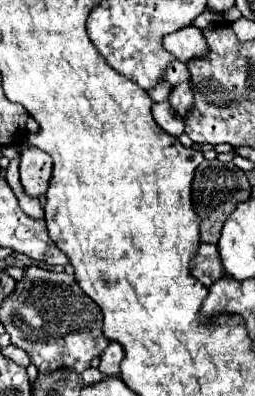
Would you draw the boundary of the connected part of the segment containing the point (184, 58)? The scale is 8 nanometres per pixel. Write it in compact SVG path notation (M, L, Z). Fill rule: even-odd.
M195 26L165 36L163 44L165 50L169 50L181 62L189 62L193 58L205 58L209 54L209 44L205 40L205 34Z

